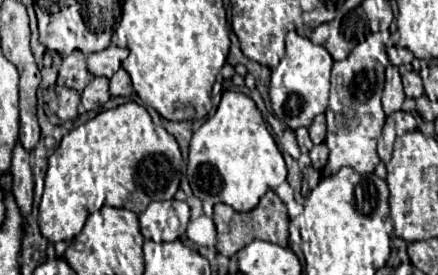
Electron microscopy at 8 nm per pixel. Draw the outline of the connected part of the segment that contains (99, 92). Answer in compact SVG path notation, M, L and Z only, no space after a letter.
M94 77L82 93L82 105L88 111L100 109L108 99L110 99L110 91L108 91L108 79L106 77Z

